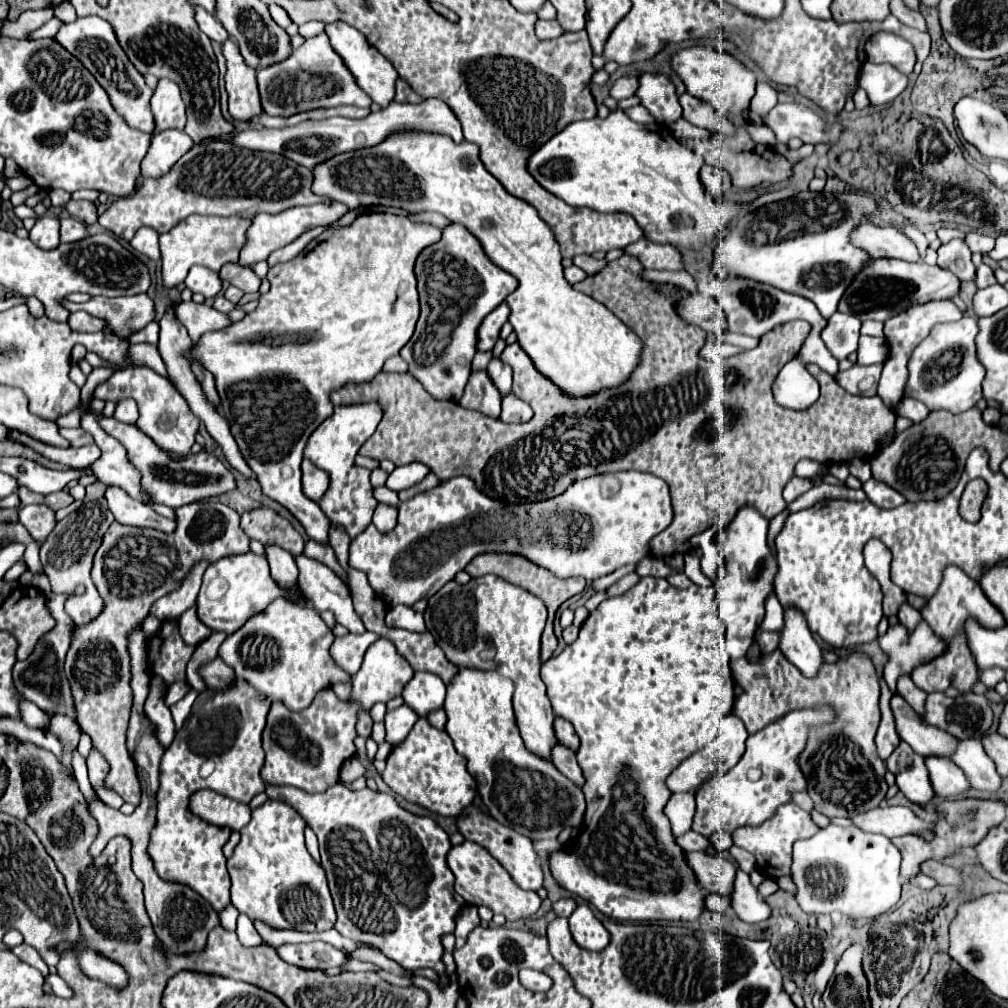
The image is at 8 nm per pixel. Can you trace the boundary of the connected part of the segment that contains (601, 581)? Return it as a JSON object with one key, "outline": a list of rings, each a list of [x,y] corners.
{"outline":[[[626,565],[615,570],[609,575],[600,577],[592,583],[592,586],[596,592],[602,591],[610,587],[612,584],[617,582],[620,578],[625,576],[628,573],[635,572],[636,565]]]}

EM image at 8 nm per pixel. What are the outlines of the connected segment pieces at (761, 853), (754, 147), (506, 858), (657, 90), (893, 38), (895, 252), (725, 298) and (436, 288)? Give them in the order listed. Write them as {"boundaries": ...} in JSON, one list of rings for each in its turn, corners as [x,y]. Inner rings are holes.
{"boundaries":[[[[787,803],[781,805],[767,821],[763,821],[763,825],[755,825],[755,827],[739,827],[735,829],[733,835],[733,843],[749,853],[755,855],[757,859],[757,871],[767,877],[767,879],[777,879],[781,875],[789,875],[789,867],[791,867],[791,847],[797,839],[807,839],[813,837],[819,831],[819,827],[811,821],[809,813],[799,809],[795,803]]],[[[735,125],[735,133],[731,137],[721,135],[721,133],[713,133],[713,139],[707,139],[707,141],[703,141],[703,139],[683,139],[681,143],[691,151],[701,153],[709,165],[719,167],[725,173],[729,173],[731,183],[739,189],[751,189],[751,187],[757,187],[761,183],[773,183],[775,185],[775,183],[781,183],[781,181],[789,181],[791,175],[793,175],[791,165],[779,153],[775,153],[771,147],[755,143],[741,125]]],[[[467,807],[467,811],[457,819],[457,827],[461,831],[461,835],[465,839],[471,839],[479,845],[485,845],[489,849],[489,853],[511,873],[511,877],[515,879],[515,883],[521,889],[531,889],[537,891],[539,887],[543,887],[543,869],[539,865],[537,853],[533,849],[533,841],[529,837],[523,837],[519,833],[515,833],[513,829],[493,821],[489,815],[485,815],[483,811],[479,811],[477,807]]],[[[643,73],[639,77],[639,89],[635,93],[641,105],[661,125],[671,125],[681,119],[681,105],[677,101],[675,85],[663,73]]],[[[879,31],[867,41],[865,53],[869,63],[889,63],[905,75],[909,75],[915,65],[913,45],[907,39],[887,31]]],[[[863,221],[851,233],[851,245],[867,251],[871,257],[919,261],[917,247],[897,229],[897,227],[879,227],[869,221]]],[[[713,279],[709,291],[717,299],[721,309],[725,311],[729,331],[733,331],[733,333],[761,337],[763,333],[767,333],[771,327],[775,327],[779,323],[787,323],[787,321],[793,321],[793,319],[803,319],[811,325],[811,329],[815,333],[815,343],[819,345],[821,331],[827,325],[827,321],[821,317],[821,313],[817,311],[817,307],[809,299],[785,293],[781,289],[775,289],[771,285],[763,285],[763,283],[757,283],[757,281],[751,281],[751,279],[725,279],[725,281]]],[[[449,225],[443,229],[443,239],[435,245],[429,245],[421,251],[417,263],[415,263],[415,275],[417,275],[417,289],[421,297],[421,317],[417,321],[415,333],[411,341],[401,349],[401,357],[409,363],[409,373],[435,397],[435,399],[447,399],[447,401],[459,401],[463,395],[463,389],[467,385],[469,373],[471,373],[471,359],[475,355],[477,345],[477,327],[479,323],[497,307],[501,305],[509,293],[517,289],[517,279],[499,269],[483,251],[481,243],[475,239],[475,235],[469,233],[463,225]]]]}

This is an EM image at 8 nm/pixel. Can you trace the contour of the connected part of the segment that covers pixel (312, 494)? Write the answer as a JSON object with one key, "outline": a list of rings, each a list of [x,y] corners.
{"outline":[[[303,459],[301,469],[303,469],[303,493],[309,499],[319,501],[323,497],[323,493],[327,491],[327,487],[329,487],[329,475],[325,471],[321,471],[319,467],[315,467],[307,459]]]}

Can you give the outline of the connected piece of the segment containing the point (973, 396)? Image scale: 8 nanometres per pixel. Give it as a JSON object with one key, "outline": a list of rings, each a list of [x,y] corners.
{"outline":[[[963,317],[953,323],[935,325],[935,329],[931,329],[931,333],[911,353],[907,363],[909,379],[903,395],[925,403],[929,411],[945,409],[951,413],[963,413],[971,409],[983,397],[981,381],[985,377],[985,369],[975,357],[977,333],[977,317]]]}

